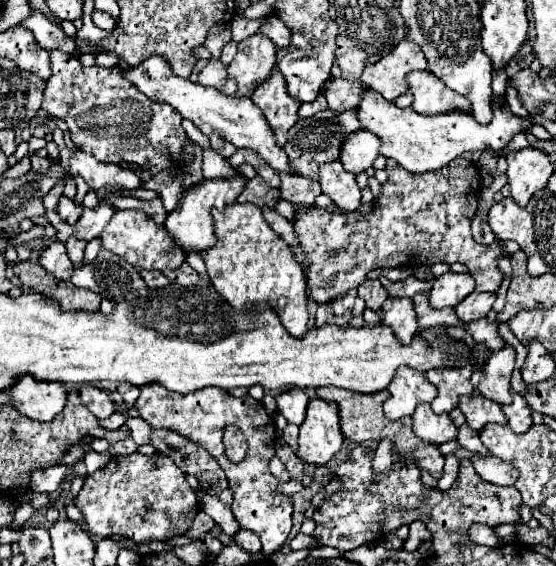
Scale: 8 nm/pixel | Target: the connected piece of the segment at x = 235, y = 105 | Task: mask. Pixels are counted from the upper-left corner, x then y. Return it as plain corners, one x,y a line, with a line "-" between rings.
151,56
133,70
125,70
127,80
131,80
145,96
151,100
165,100
171,104
183,118
189,118
203,134
221,134
227,138
235,148
251,148
267,160
267,164
277,172
289,172
295,174
295,170
289,166
289,158
281,146
275,144
275,134
271,126
267,124
263,112
251,102
249,96
225,96
215,88
207,88
201,84
193,84
191,80
183,80
171,72
171,66
163,56

